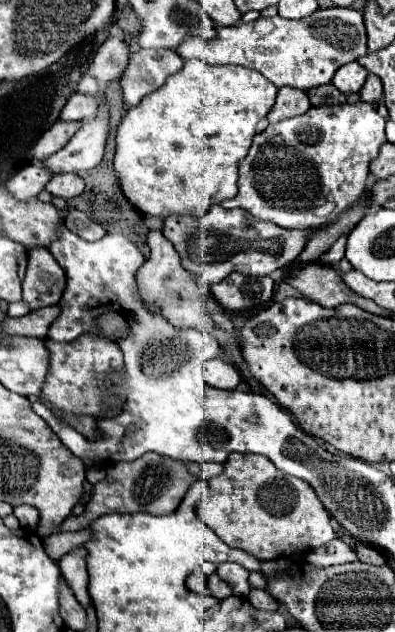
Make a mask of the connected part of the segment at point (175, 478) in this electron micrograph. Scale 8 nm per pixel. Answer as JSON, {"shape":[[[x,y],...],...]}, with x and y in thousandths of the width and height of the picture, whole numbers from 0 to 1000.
{"shape":[[[365,717],[354,726],[329,733],[289,733],[268,742],[268,758],[238,767],[218,812],[192,821],[197,840],[218,837],[228,824],[268,812],[344,812],[344,809],[365,809],[385,815],[435,812],[496,758],[501,755],[481,748],[461,729],[400,717]]]}

